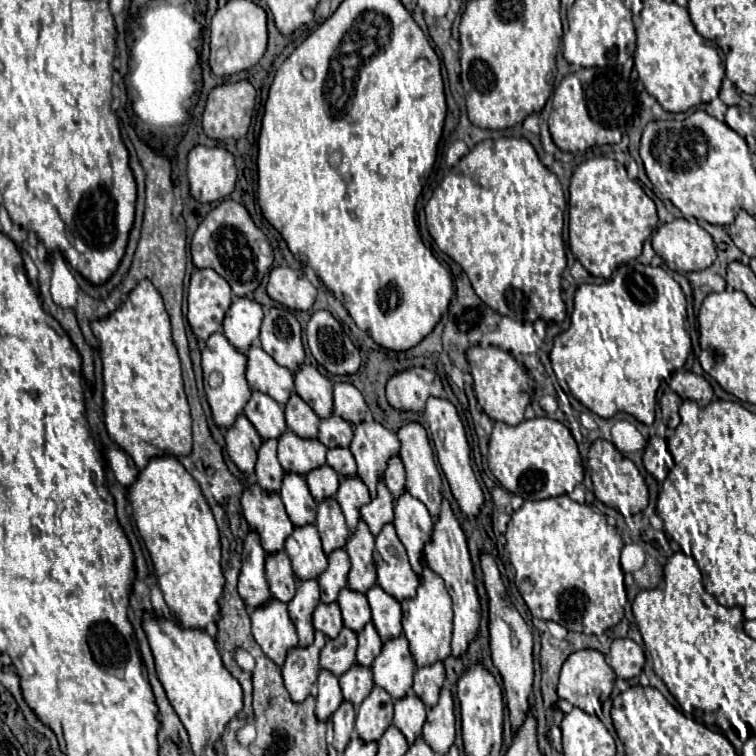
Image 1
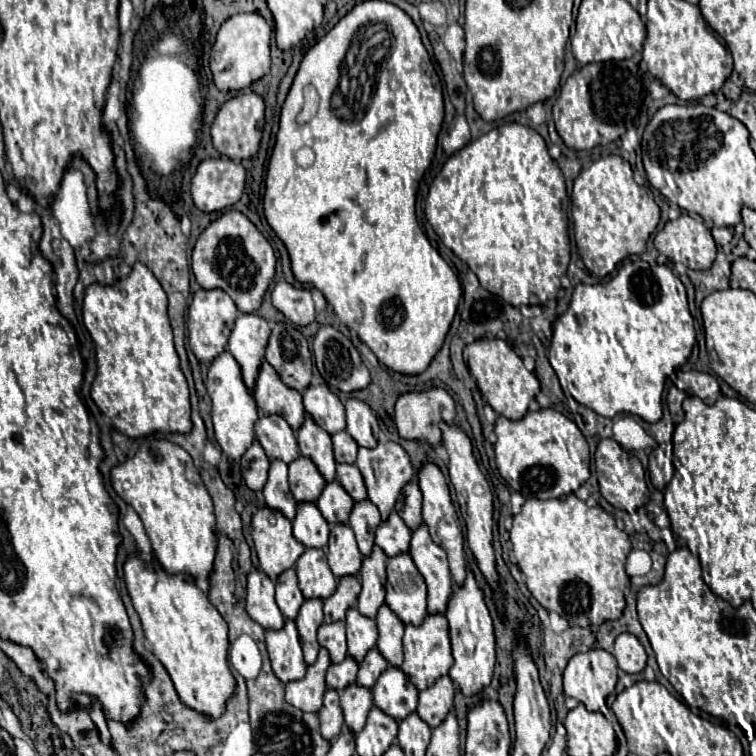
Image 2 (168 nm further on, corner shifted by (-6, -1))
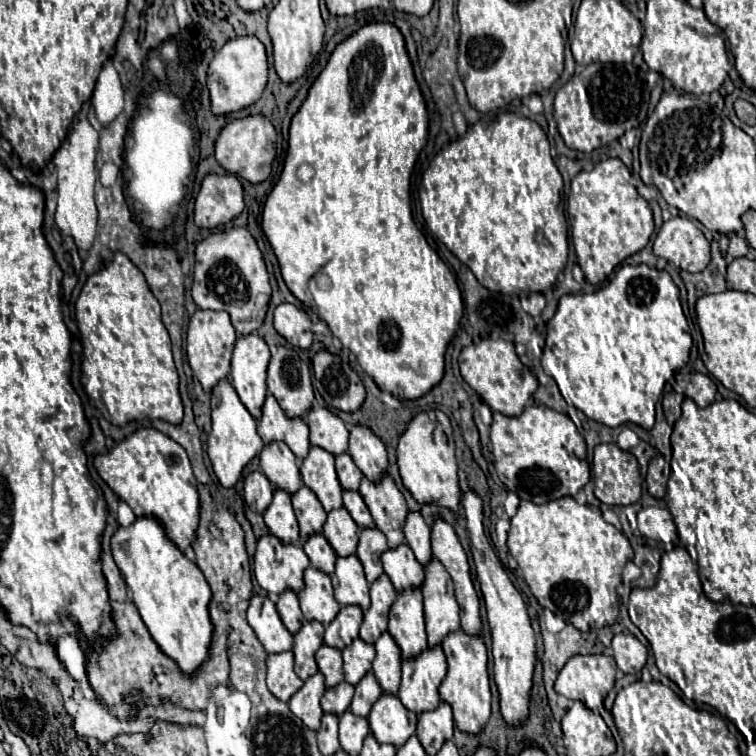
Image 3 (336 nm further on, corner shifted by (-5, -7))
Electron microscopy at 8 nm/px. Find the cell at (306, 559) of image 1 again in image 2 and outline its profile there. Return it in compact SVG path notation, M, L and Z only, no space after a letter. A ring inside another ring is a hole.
M306 549L296 563L296 575L306 599L326 601L336 589L336 577L330 573L326 553L322 549Z

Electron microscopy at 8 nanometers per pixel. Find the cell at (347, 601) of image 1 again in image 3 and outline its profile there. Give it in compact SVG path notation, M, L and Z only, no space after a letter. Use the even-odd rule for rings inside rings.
M353 639L353 643L343 649L345 681L351 685L357 685L361 677L367 671L371 671L373 659L375 659L375 647L371 643L365 643L363 639Z

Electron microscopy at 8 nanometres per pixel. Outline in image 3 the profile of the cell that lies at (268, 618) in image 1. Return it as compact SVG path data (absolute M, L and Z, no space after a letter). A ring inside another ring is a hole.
M291 651L267 655L267 687L281 701L289 701L289 697L303 687L303 681L293 671L293 661Z

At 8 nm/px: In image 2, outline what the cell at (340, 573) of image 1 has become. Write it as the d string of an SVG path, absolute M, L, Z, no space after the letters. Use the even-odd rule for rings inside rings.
M358 577L338 579L336 593L324 601L324 623L342 621L346 617L346 611L356 607L358 593L360 593Z

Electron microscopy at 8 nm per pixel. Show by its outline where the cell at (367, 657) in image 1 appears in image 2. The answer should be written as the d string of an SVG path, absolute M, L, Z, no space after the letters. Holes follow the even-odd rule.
M374 647L366 659L360 663L360 669L358 669L358 679L356 679L356 685L362 685L366 689L372 689L374 687L374 681L378 681L378 677L388 669L388 663L386 659L378 653L378 649Z

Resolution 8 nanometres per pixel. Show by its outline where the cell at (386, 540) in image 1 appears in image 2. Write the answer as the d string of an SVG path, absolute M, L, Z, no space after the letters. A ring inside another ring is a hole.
M408 555L388 559L386 605L404 625L422 625L426 617L426 583Z

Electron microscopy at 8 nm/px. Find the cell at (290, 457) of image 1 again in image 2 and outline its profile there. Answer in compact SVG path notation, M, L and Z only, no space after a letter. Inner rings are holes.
M300 457L292 461L288 467L290 467L290 491L296 503L302 503L302 501L316 503L322 493L322 485L326 483L324 483L324 477L314 467L314 463L306 457Z

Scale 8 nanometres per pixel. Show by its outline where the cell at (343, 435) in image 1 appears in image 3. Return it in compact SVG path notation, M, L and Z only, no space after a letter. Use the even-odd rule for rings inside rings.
M341 453L335 455L335 467L337 467L337 477L343 485L343 489L357 489L359 481L361 481L361 471L359 467L353 463L349 453Z

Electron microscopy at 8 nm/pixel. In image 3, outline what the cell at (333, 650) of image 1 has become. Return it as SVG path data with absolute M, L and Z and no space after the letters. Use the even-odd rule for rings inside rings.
M341 681L339 685L325 689L325 693L321 697L321 707L323 707L323 711L341 715L341 711L345 711L349 707L351 697L353 697L353 685L349 685L347 681Z

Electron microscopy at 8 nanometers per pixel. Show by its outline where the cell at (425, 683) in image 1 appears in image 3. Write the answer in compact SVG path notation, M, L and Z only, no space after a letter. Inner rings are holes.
M441 701L437 709L419 715L417 737L425 747L427 755L435 755L445 739L453 739L453 727L455 723L453 723L451 705L445 701Z

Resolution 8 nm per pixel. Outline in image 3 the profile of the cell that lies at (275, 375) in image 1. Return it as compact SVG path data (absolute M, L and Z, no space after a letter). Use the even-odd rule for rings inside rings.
M267 393L263 405L263 417L259 419L259 435L263 443L271 443L273 439L285 441L289 449L303 459L309 451L309 427L303 417L287 417L281 409L279 401Z

